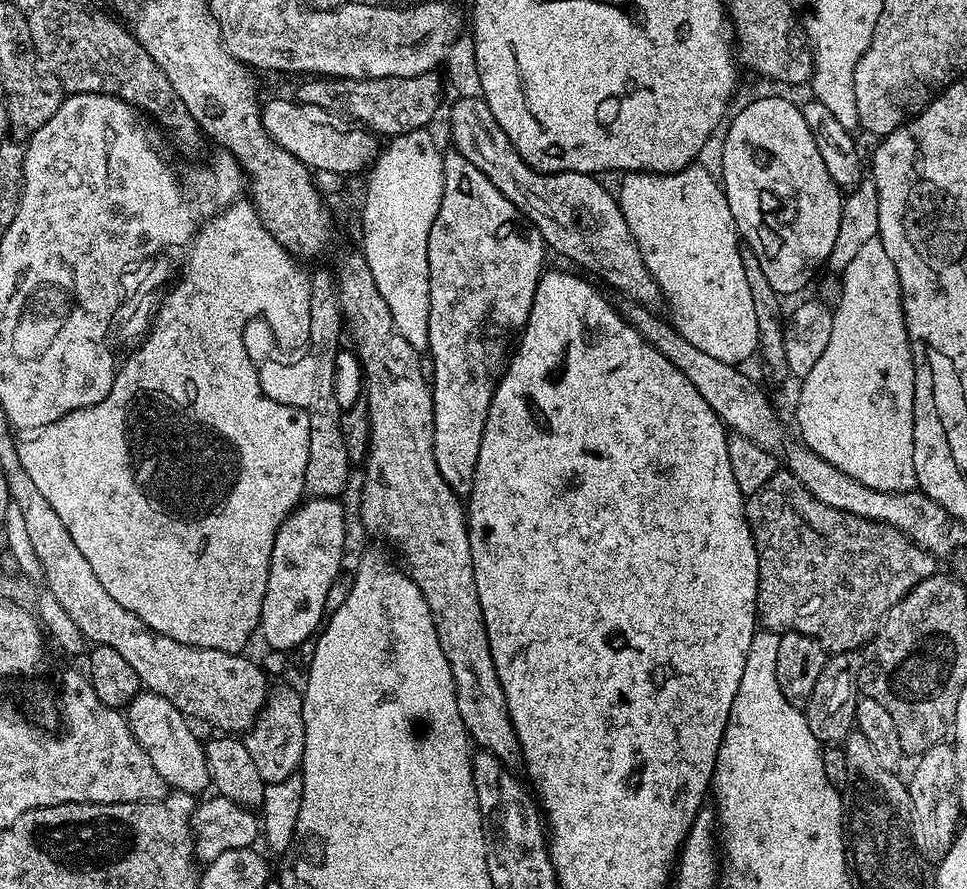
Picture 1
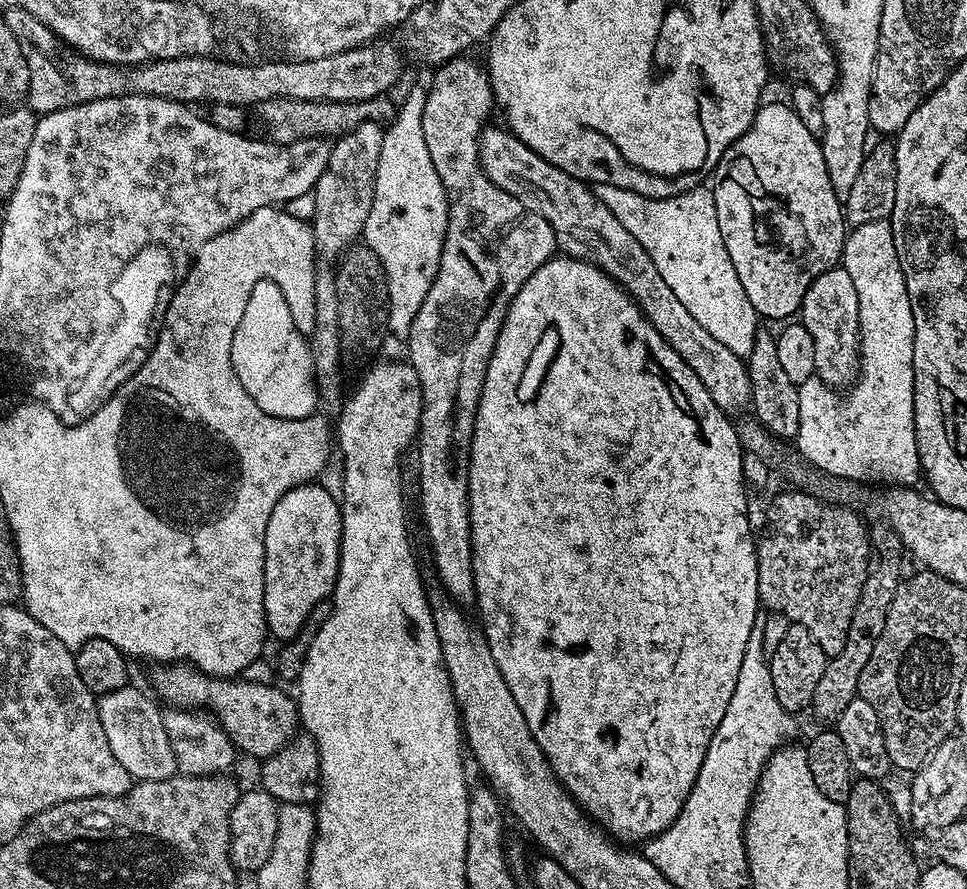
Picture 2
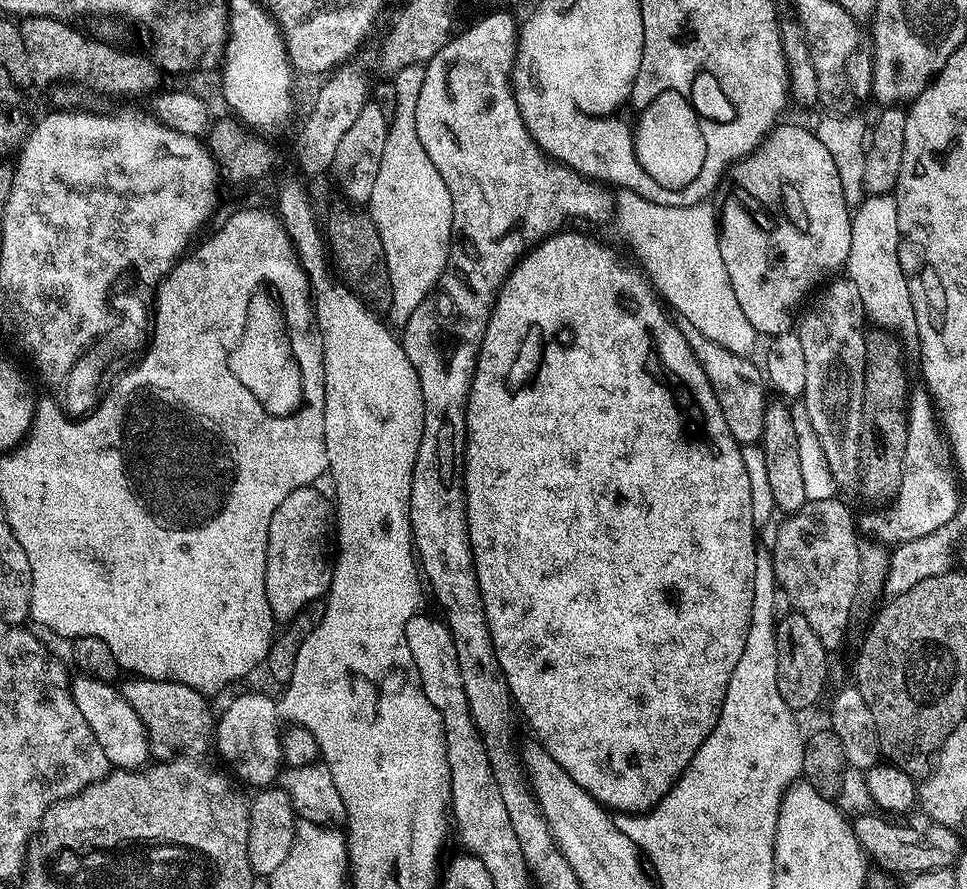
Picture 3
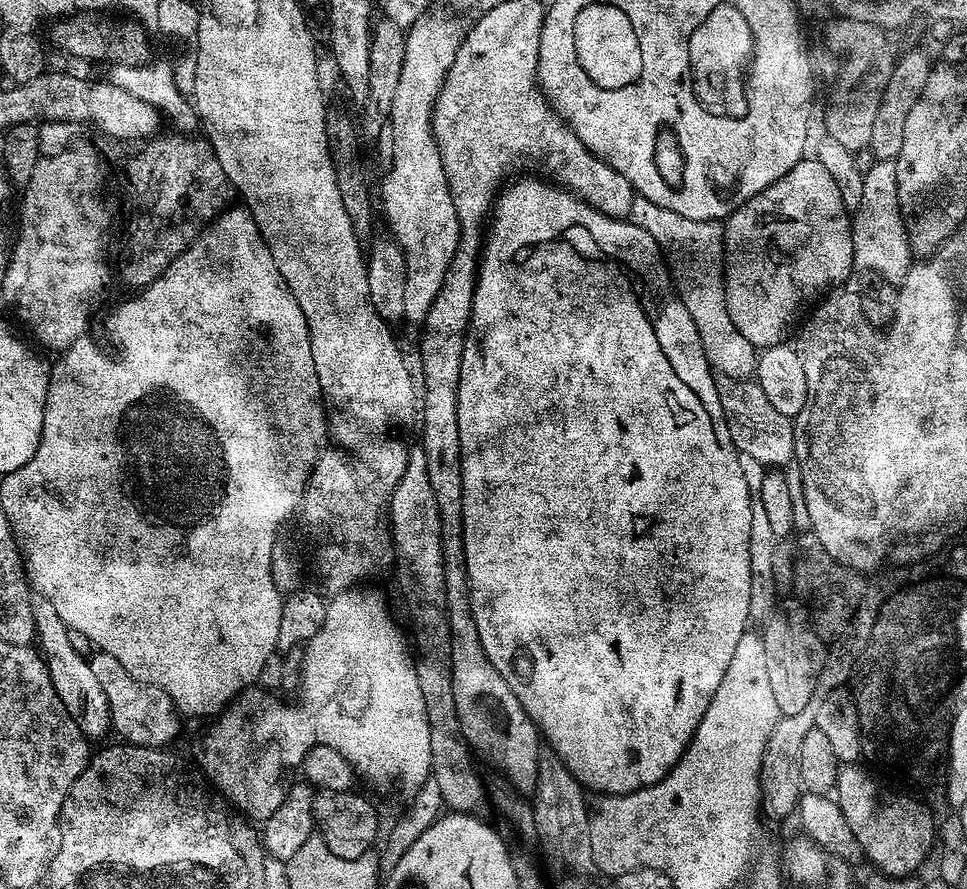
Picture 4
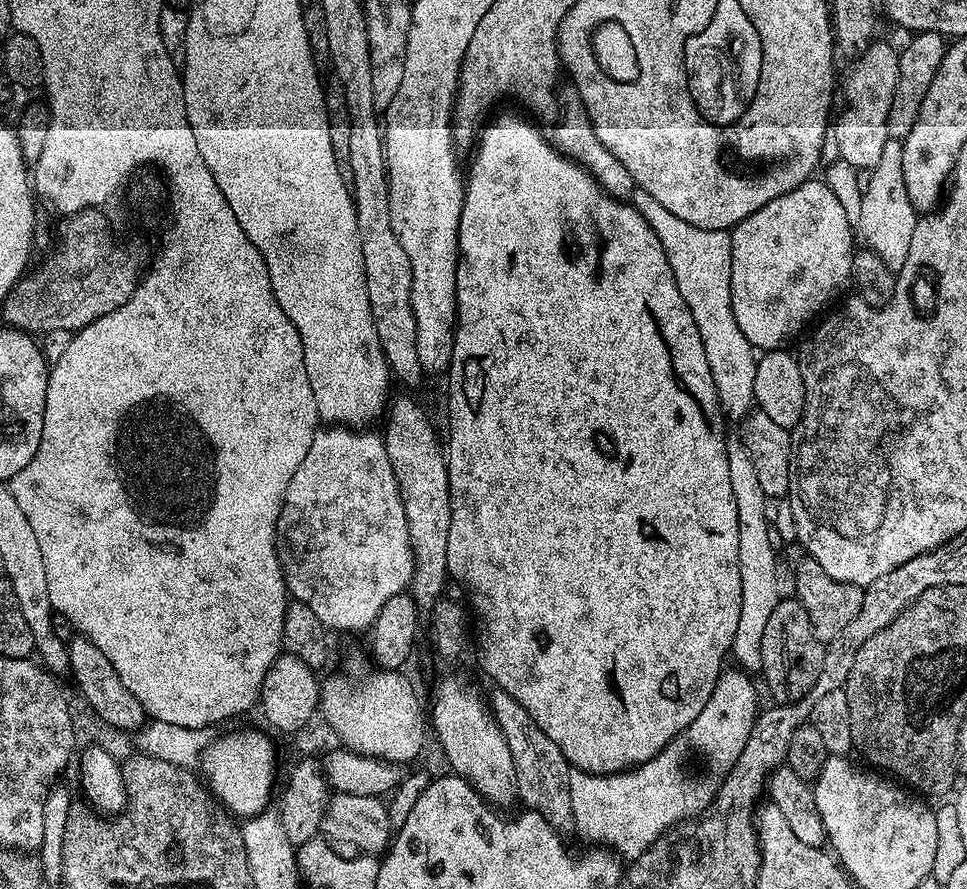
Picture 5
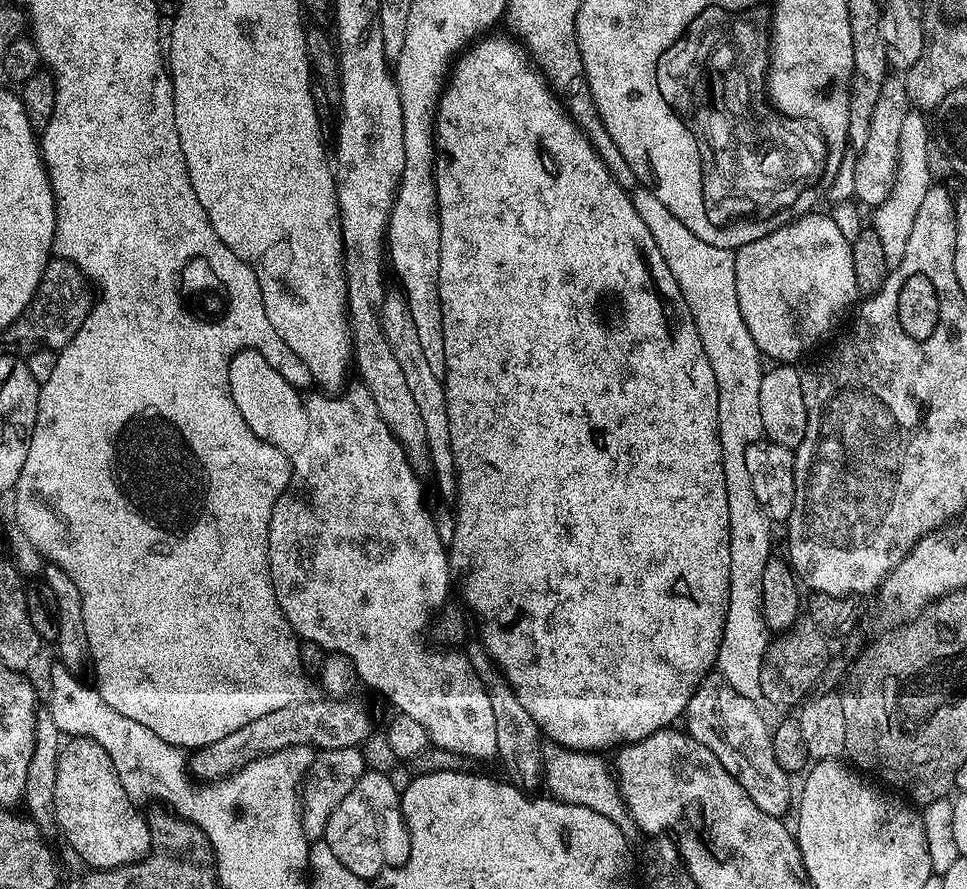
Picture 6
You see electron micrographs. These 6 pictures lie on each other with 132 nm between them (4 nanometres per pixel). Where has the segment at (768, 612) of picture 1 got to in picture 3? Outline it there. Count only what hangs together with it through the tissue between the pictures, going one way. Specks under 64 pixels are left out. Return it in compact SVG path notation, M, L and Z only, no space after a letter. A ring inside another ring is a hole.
M814 500L789 515L784 520L785 524L777 530L770 553L776 583L782 589L787 603L800 612L806 622L810 622L810 630L818 634L818 642L822 642L829 654L835 653L835 648L844 642L848 623L852 620L856 588L861 587L862 544L856 541L851 514L838 500Z

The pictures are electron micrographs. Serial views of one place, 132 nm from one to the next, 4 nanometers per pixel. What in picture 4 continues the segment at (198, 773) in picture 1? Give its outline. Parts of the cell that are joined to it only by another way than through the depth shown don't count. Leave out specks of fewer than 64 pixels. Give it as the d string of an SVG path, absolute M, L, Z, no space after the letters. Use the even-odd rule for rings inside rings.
M36 594L31 599L36 623L35 643L40 655L44 657L50 682L54 682L54 690L58 690L58 698L62 698L62 706L66 706L70 718L74 718L74 722L84 731L89 741L96 742L99 736L109 735L112 727L110 702L106 702L106 694L102 691L102 685L94 679L86 657L78 654L74 646L70 646L70 629L66 622L62 622L62 618L58 618L58 610L54 610L54 606L50 606L44 596Z

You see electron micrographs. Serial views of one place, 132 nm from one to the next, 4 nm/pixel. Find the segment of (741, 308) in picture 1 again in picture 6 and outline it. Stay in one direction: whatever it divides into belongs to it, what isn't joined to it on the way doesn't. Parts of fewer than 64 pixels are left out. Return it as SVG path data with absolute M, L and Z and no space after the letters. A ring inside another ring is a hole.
M637 186L631 189L630 195L634 202L634 210L638 210L638 218L646 222L646 230L650 230L654 242L658 242L658 250L662 250L662 258L666 258L666 266L670 266L682 298L686 306L690 306L694 326L698 326L698 338L702 338L702 350L706 350L706 358L710 358L710 370L714 370L714 382L718 386L718 422L720 438L723 441L728 436L728 400L758 400L758 390L762 390L762 378L765 373L765 369L760 368L762 357L758 346L754 346L754 338L750 338L750 330L746 330L742 310L738 310L738 290L734 274L735 251L722 246L710 246L710 242L702 242L698 234L686 230L684 223L674 218L674 214L670 214L666 206L662 206L662 198L658 198L652 189Z

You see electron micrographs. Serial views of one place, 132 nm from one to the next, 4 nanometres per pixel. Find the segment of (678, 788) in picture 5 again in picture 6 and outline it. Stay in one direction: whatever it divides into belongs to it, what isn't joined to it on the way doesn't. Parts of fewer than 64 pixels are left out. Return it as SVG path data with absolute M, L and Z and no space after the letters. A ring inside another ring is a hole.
M551 742L543 745L544 768L543 783L552 792L551 795L564 804L582 806L586 810L594 810L594 814L602 814L602 818L610 818L620 828L628 830L633 827L632 813L629 812L624 799L620 795L620 786L613 769L604 765L604 756L591 752L576 752L572 748L564 748Z

